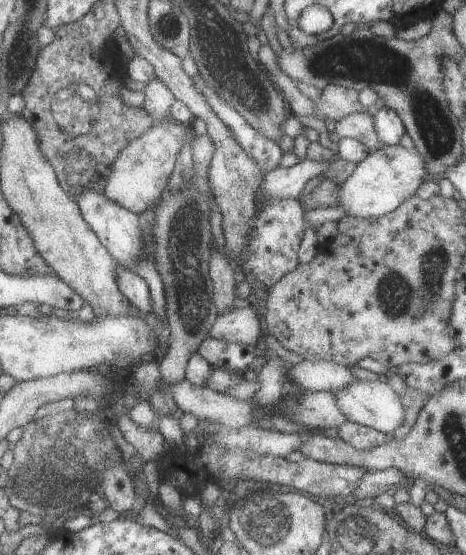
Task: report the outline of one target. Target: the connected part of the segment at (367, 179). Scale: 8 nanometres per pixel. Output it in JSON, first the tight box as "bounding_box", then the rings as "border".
{"bounding_box":[334,145,428,219],"border":[[[386,145],[369,154],[340,185],[337,192],[337,202],[334,206],[341,206],[346,209],[346,215],[355,219],[371,219],[386,214],[402,204],[408,197],[411,197],[423,183],[422,177],[428,174],[428,169],[421,154],[414,149],[405,149],[402,145]]]}

